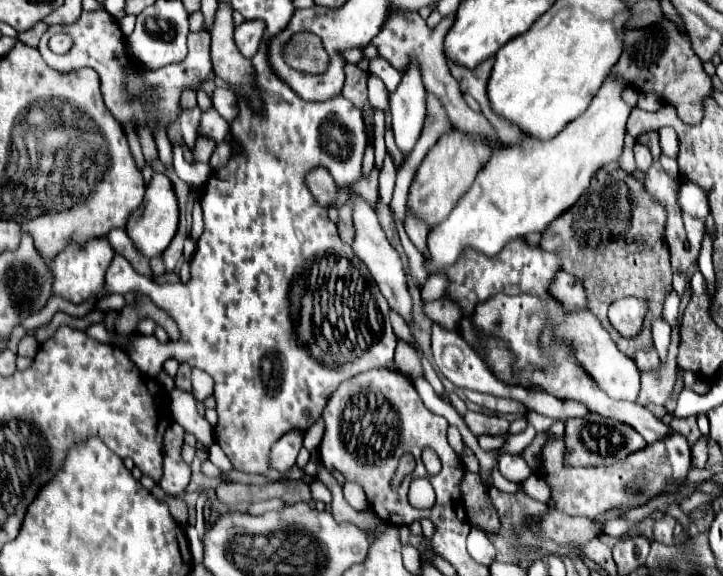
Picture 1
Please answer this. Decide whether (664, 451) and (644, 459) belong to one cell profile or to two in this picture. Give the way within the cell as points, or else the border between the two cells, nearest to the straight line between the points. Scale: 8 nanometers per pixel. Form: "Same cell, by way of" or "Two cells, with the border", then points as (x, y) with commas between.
Same cell, by way of (655, 457)

